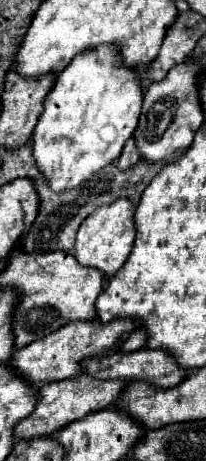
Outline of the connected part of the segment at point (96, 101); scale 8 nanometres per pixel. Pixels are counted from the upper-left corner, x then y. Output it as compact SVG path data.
M96 46L78 54L70 62L70 66L66 66L66 70L58 74L54 88L44 100L44 112L32 134L36 166L48 180L50 188L54 192L72 190L90 176L94 176L98 170L114 162L120 156L126 140L136 130L140 108L140 76L136 74L136 70L130 70L130 66L118 66L118 46Z

